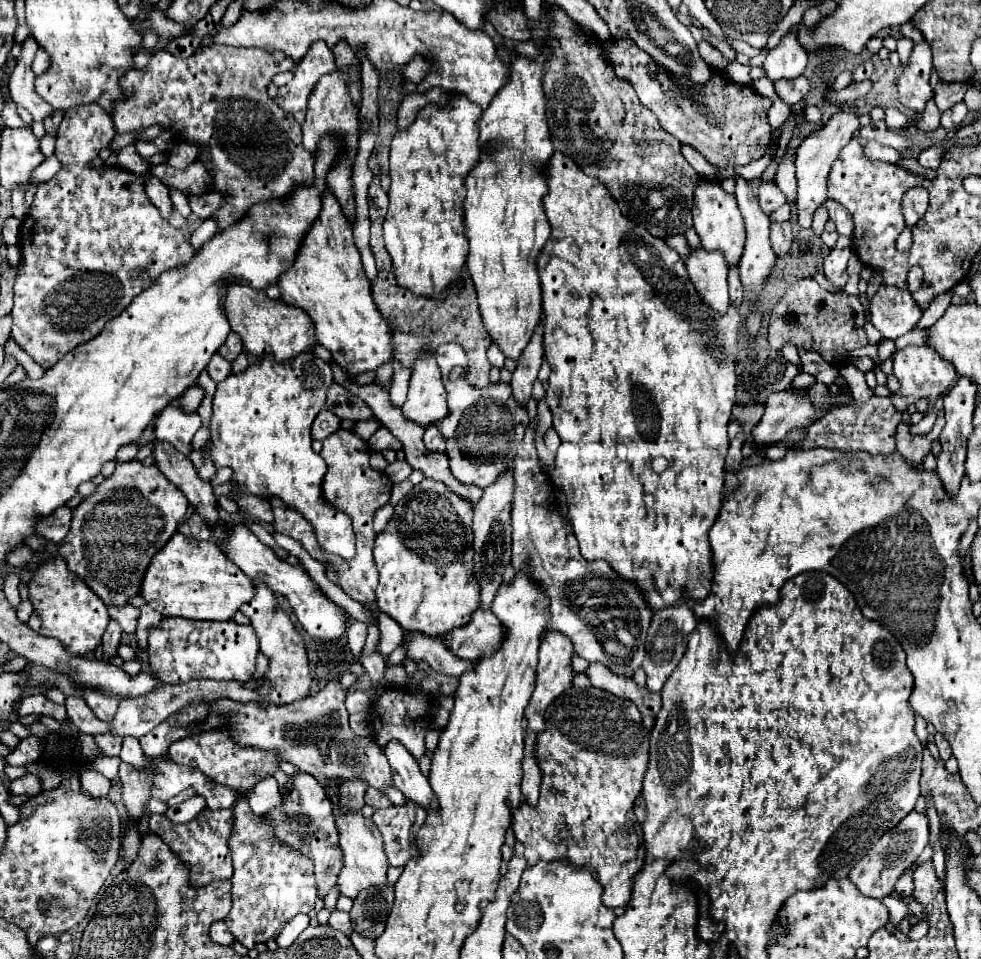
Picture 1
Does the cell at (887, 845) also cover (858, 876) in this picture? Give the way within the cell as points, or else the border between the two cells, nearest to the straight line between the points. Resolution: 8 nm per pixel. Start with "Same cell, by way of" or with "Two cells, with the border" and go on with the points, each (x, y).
Same cell, by way of (856, 873)

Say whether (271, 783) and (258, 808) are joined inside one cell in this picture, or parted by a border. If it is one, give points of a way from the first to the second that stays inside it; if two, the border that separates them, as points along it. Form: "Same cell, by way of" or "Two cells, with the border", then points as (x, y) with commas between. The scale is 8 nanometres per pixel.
Same cell, by way of (266, 796)

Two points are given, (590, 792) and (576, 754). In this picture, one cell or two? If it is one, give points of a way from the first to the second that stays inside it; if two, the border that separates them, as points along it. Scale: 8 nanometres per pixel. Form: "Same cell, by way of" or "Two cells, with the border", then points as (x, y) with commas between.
Same cell, by way of (595, 768)

